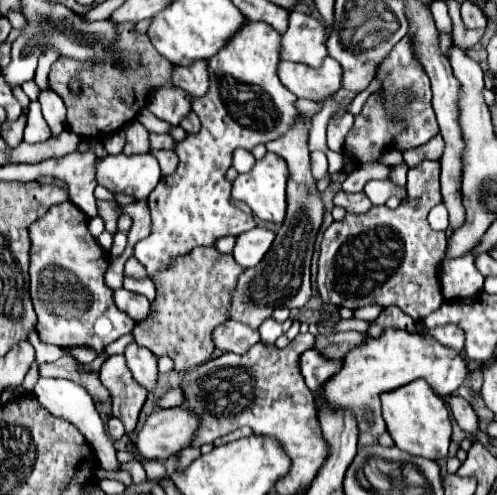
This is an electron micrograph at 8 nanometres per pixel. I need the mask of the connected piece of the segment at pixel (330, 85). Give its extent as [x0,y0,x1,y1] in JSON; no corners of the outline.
[279,56,339,100]

